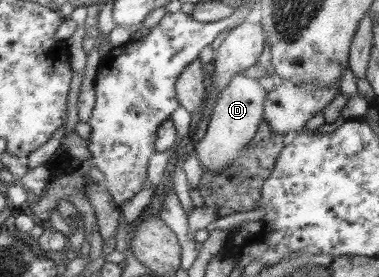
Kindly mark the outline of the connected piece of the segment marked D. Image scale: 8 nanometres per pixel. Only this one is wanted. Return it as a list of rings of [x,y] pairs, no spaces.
[[[242,73],[230,80],[213,104],[213,112],[204,137],[195,143],[195,154],[204,171],[223,171],[243,153],[243,149],[249,147],[249,143],[254,141],[262,126],[266,98],[267,91],[257,79]]]

